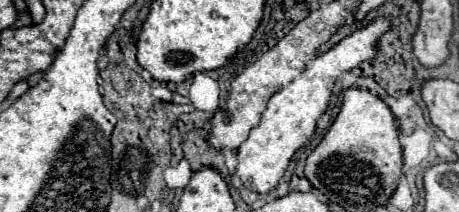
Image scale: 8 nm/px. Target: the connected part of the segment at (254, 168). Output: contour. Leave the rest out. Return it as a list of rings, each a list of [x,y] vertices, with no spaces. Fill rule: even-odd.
[[[376,17],[374,21],[354,31],[352,35],[344,37],[332,49],[310,61],[298,79],[294,79],[288,87],[280,89],[270,97],[260,123],[250,131],[248,139],[238,147],[236,175],[242,179],[242,183],[248,189],[256,193],[270,193],[276,187],[296,149],[300,149],[312,137],[318,117],[328,107],[336,79],[342,75],[342,71],[350,71],[358,67],[362,61],[374,59],[378,53],[378,41],[382,39],[384,33],[390,31],[390,27],[392,27],[390,17]]]

